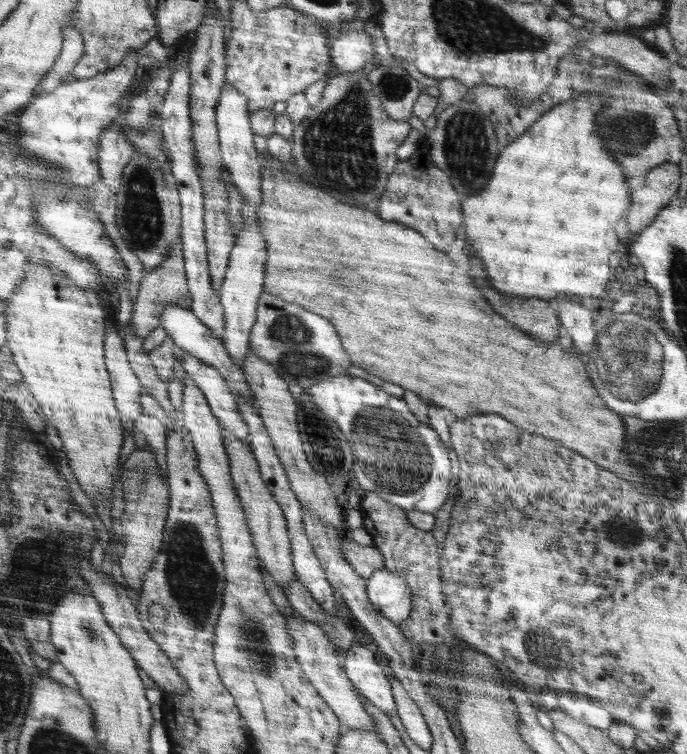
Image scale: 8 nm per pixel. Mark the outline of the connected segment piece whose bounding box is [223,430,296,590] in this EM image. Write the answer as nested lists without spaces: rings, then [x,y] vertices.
[[[223,430],[223,436],[225,448],[229,452],[229,464],[232,466],[233,483],[236,485],[245,508],[246,520],[249,522],[258,556],[262,559],[268,574],[285,590],[287,584],[292,579],[296,579],[296,566],[293,564],[292,539],[289,536],[288,522],[285,520],[284,510],[263,480],[255,454],[250,452],[251,448],[230,431]]]

